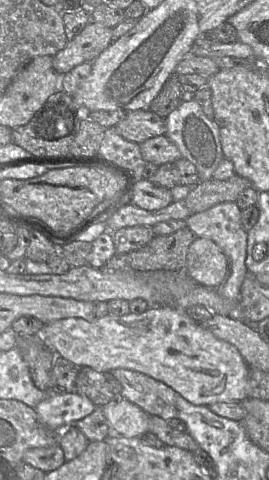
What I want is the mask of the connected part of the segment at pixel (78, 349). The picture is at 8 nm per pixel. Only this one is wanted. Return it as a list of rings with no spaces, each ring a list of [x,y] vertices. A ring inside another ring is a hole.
[[[172,305],[151,306],[141,314],[107,314],[93,321],[65,318],[44,325],[41,336],[57,356],[80,368],[90,367],[98,372],[123,368],[140,372],[168,385],[194,405],[241,402],[248,397],[250,367],[239,350],[233,344],[217,338],[186,311]]]

